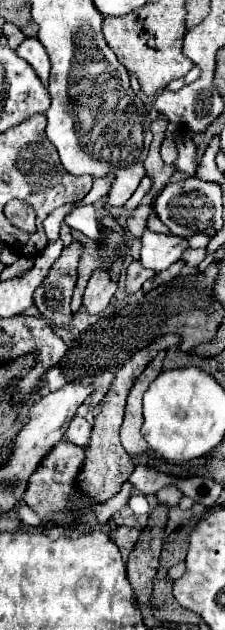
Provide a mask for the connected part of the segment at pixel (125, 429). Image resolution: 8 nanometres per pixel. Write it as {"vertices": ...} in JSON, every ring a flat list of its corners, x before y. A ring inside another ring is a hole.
{"vertices":[[161,350,161,352,147,364,147,368,145,368,143,374,137,378,137,382,133,384,133,388,131,388,131,392,129,392,127,406,125,406,125,420,123,420,123,426,121,426,121,444,123,444,123,448,125,448,129,454,141,454,141,452,153,454,153,452,149,450,147,442,145,442,143,436,141,436,141,424,143,424,143,418,141,418,141,398,143,398,145,390,149,388,149,384,151,384,151,382,157,378,157,374,161,372,161,362,163,362,163,358,165,358,165,352]]}

